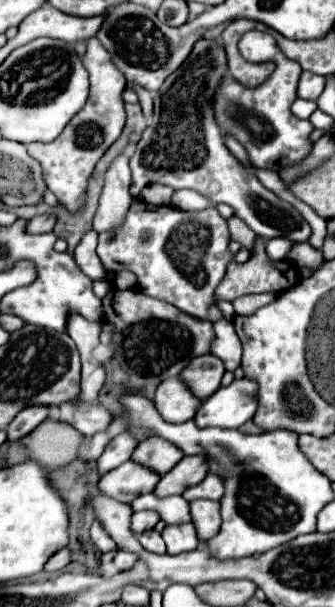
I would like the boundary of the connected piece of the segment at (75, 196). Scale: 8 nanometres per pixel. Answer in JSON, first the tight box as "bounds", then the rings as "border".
{"bounds":[27,37,127,211],"border":[[[91,37],[87,41],[87,51],[81,57],[83,67],[89,73],[91,91],[85,107],[65,125],[61,135],[53,139],[51,143],[31,143],[27,145],[27,153],[41,163],[43,169],[43,181],[47,189],[69,209],[77,211],[83,205],[87,179],[93,173],[97,161],[103,157],[103,153],[109,149],[109,145],[121,135],[125,125],[125,107],[121,101],[121,93],[127,85],[125,77],[117,67],[113,67],[113,61],[109,59],[109,53],[105,47],[101,47],[101,41],[97,37]]]}

